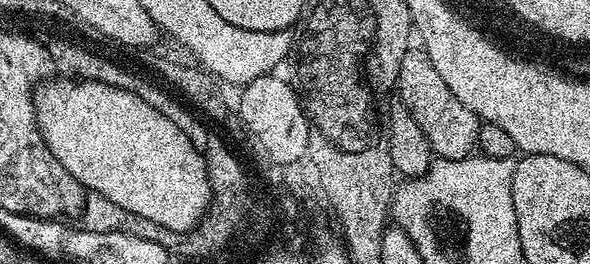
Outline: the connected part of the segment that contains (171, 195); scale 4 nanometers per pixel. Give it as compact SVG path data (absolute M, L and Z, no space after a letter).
M51 77L40 83L32 98L34 122L38 124L38 131L52 157L56 157L72 177L92 175L92 179L84 180L83 186L100 181L100 177L104 177L102 171L108 167L94 169L92 163L78 163L78 159L82 159L82 153L78 151L94 151L90 155L100 155L110 161L114 161L114 157L126 157L126 151L142 151L142 159L150 161L150 199L146 205L156 205L156 201L162 199L162 217L154 217L154 222L166 229L182 232L199 226L209 211L211 199L206 157L192 145L175 122L151 107L148 101L141 100L128 89L116 88L95 79L75 81L65 77Z

